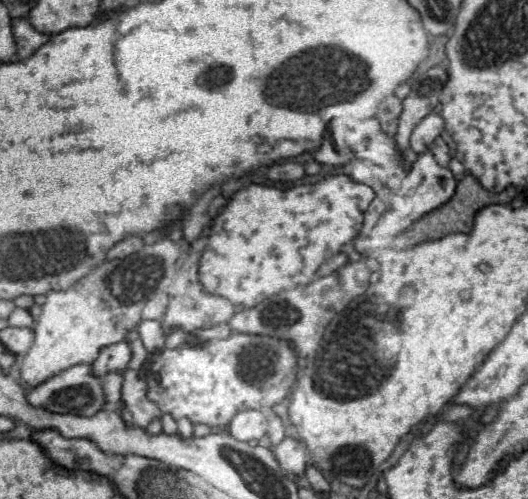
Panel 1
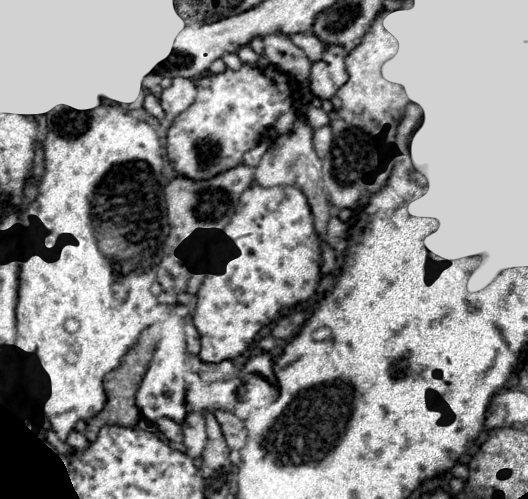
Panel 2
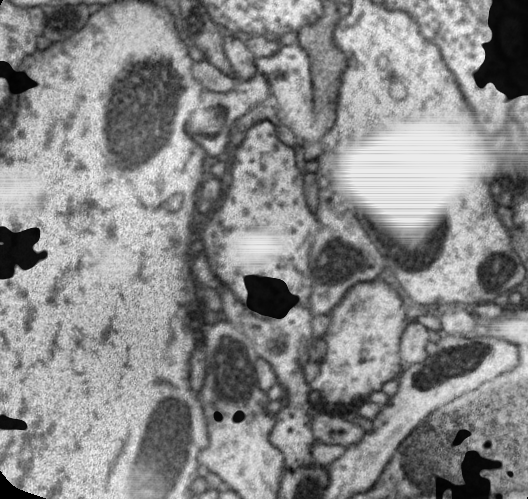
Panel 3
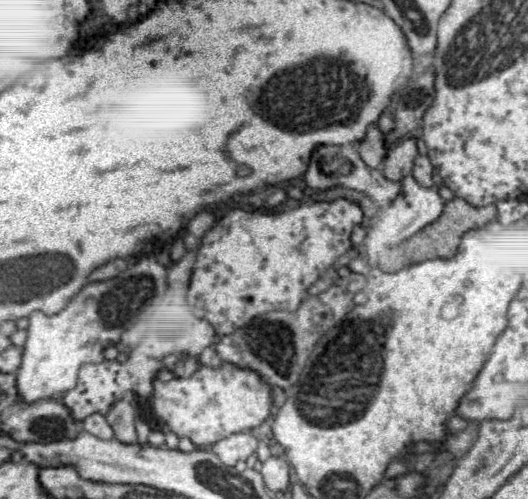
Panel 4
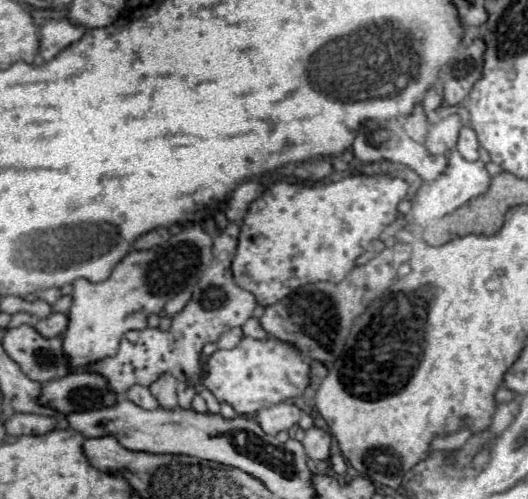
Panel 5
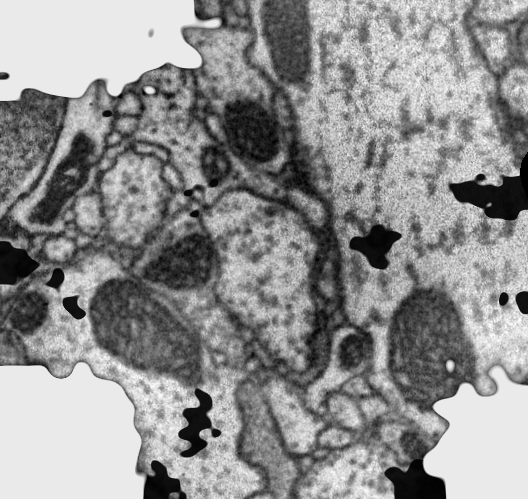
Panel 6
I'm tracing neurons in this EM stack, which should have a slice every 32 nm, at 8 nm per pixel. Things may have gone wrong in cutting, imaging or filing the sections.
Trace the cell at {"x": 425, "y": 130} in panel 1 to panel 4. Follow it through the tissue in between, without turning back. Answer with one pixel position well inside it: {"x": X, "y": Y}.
{"x": 398, "y": 164}

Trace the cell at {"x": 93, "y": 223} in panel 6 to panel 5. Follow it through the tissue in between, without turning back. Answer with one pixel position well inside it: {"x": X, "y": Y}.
{"x": 281, "y": 417}

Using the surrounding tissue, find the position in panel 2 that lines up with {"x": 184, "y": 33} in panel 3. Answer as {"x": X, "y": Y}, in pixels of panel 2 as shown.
{"x": 231, "y": 478}

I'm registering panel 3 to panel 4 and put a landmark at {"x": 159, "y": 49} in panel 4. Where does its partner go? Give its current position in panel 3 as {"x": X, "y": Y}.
{"x": 28, "y": 218}

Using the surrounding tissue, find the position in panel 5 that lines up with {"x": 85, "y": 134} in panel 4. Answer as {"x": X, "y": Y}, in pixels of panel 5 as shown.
{"x": 130, "y": 103}

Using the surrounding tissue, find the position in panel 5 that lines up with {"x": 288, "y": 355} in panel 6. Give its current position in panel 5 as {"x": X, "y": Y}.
{"x": 393, "y": 202}

